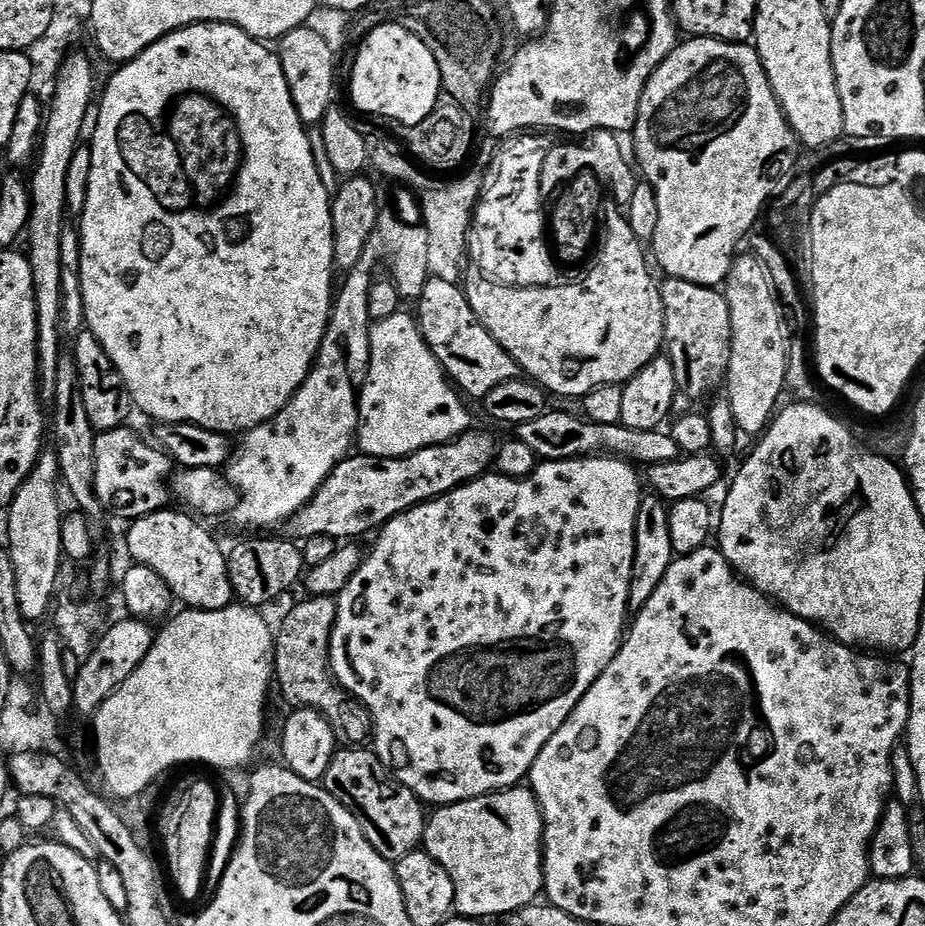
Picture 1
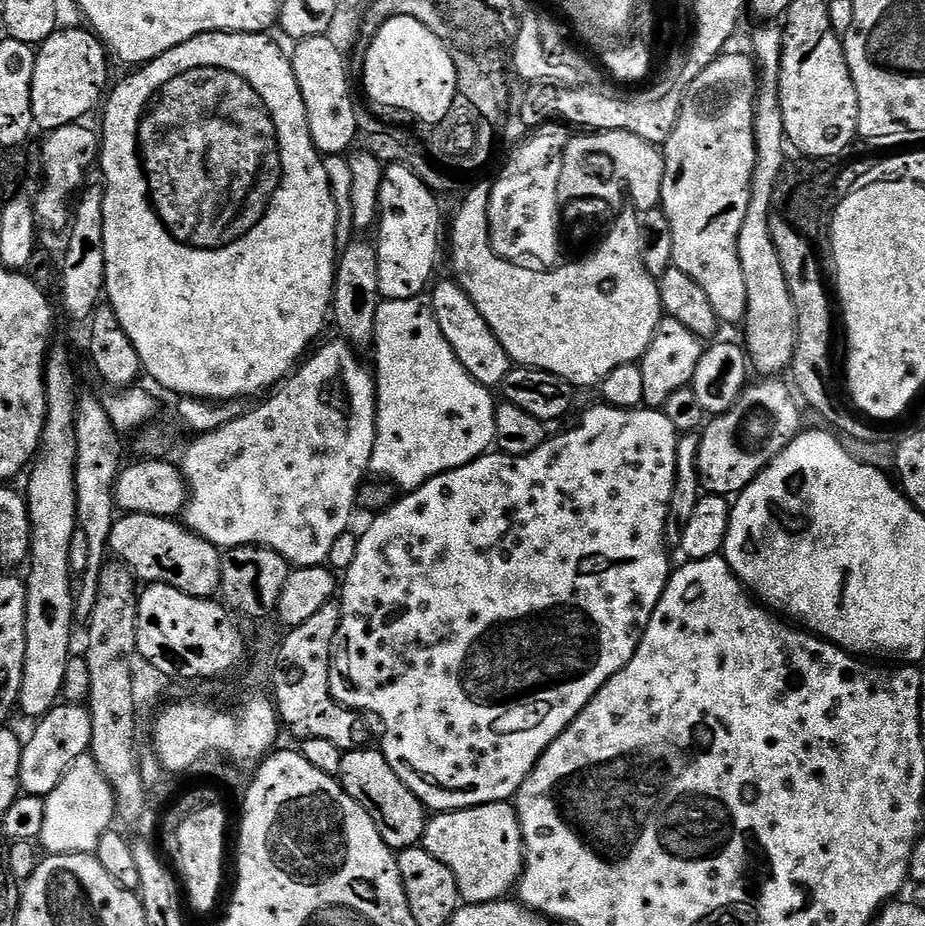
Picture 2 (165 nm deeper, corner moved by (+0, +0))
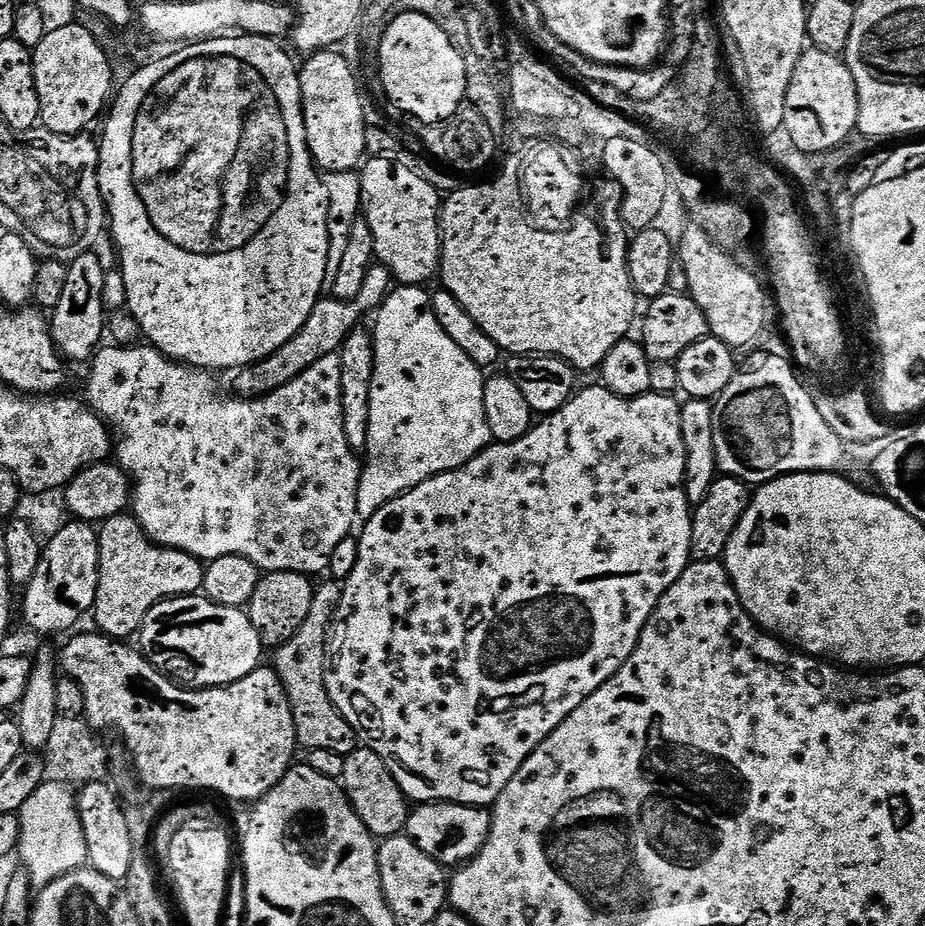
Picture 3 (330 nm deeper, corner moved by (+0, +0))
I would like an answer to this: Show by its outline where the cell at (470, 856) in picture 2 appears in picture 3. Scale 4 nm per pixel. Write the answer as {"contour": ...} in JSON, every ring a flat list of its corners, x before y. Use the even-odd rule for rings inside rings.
{"contour":[[424,802,411,809,407,835,430,858,445,866,463,866,469,860,475,859,492,831,492,817,483,807,469,806,467,804,445,804,443,802]]}

